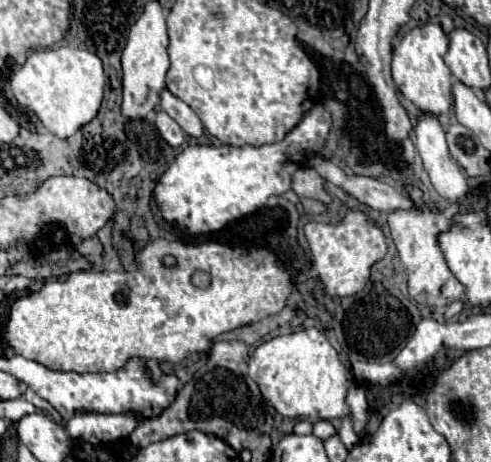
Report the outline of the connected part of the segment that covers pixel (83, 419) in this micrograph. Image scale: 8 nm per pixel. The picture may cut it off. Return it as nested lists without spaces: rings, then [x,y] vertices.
[[[127,412],[127,414],[75,414],[65,420],[63,426],[67,434],[75,440],[85,440],[89,444],[107,444],[121,438],[127,438],[133,428],[137,428],[145,418]]]

